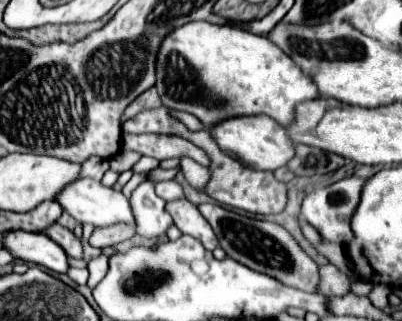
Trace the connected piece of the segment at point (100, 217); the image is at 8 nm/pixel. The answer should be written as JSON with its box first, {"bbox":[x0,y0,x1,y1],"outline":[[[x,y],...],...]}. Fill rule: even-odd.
{"bbox":[56,177,136,227],"outline":[[[80,177],[72,187],[66,187],[56,201],[80,223],[92,223],[94,227],[128,223],[136,227],[130,199],[122,191],[104,187],[94,179]]]}

